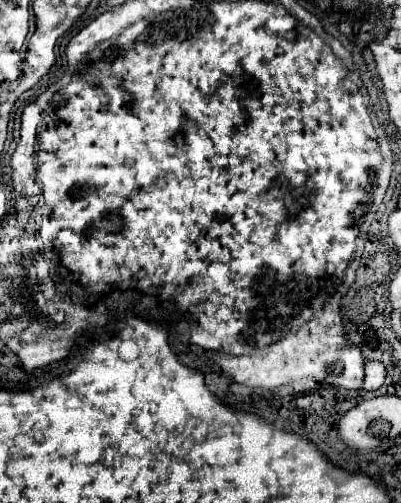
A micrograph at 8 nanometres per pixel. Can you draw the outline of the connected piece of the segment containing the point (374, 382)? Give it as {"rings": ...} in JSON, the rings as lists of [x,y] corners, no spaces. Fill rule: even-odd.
{"rings":[[[365,360],[365,378],[363,378],[363,388],[365,390],[377,390],[385,382],[385,366],[377,360]]]}

